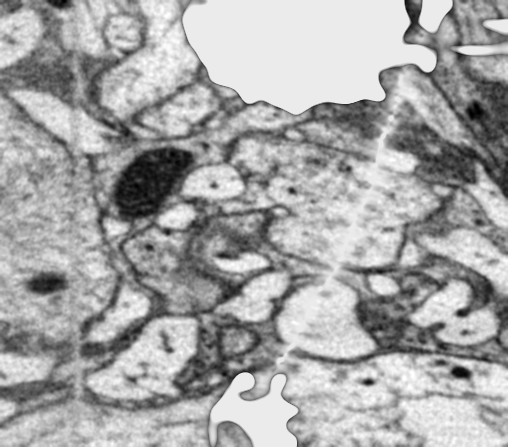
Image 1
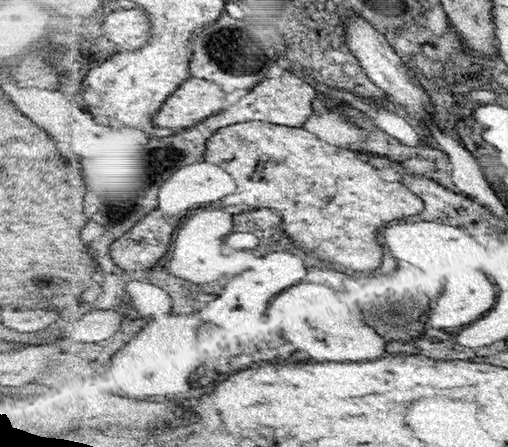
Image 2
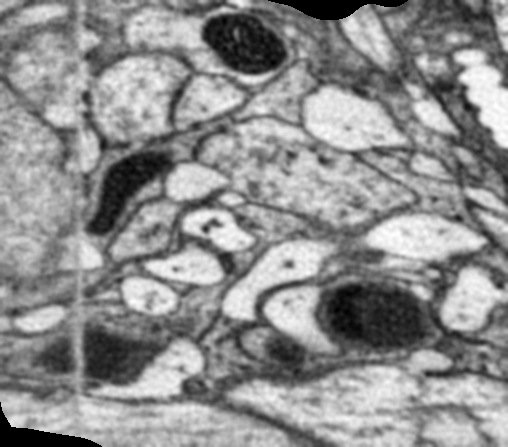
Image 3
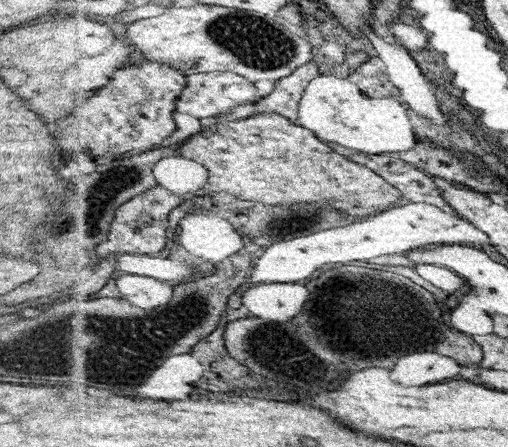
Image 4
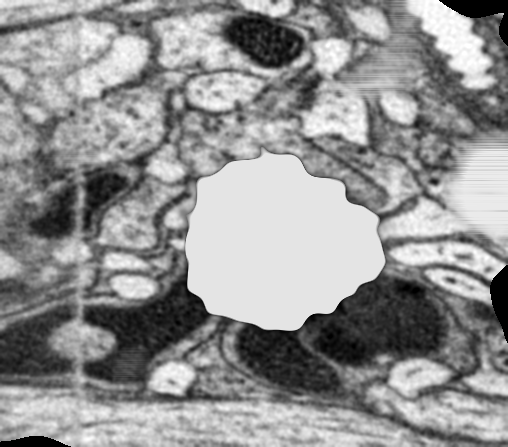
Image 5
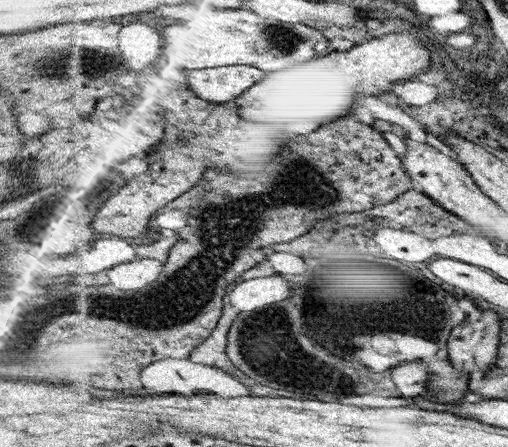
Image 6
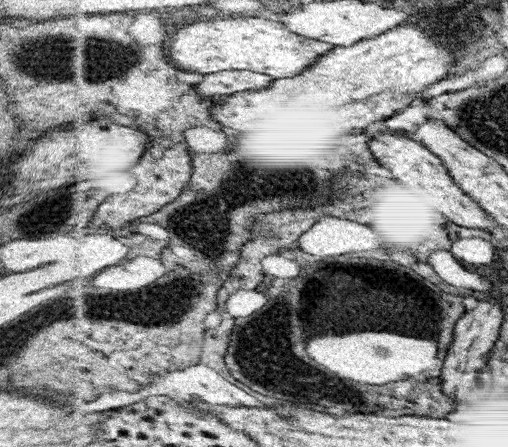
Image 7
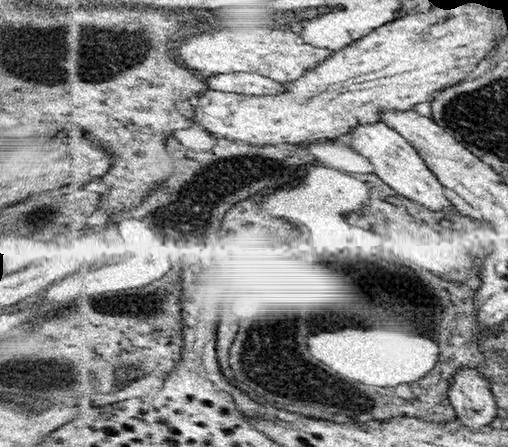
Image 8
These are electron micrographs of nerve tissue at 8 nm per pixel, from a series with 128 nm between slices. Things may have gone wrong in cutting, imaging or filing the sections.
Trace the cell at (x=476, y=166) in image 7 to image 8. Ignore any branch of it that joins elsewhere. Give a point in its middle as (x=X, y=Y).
(x=455, y=167)

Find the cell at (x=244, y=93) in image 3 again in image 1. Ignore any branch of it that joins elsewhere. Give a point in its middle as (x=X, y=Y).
(x=176, y=118)

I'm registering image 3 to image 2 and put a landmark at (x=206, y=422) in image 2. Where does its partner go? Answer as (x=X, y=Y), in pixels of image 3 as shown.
(x=199, y=424)

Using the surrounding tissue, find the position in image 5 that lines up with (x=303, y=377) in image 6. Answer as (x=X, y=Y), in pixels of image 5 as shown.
(x=300, y=382)

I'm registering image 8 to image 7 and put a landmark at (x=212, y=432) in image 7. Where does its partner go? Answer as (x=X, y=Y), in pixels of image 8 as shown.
(x=218, y=432)

